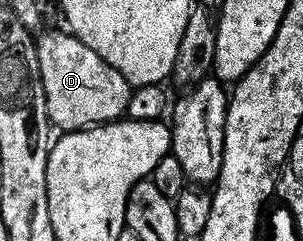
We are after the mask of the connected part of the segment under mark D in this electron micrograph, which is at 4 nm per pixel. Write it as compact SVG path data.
M49 31L37 39L39 53L39 73L43 77L43 89L47 93L47 109L49 122L58 132L88 131L91 127L101 127L105 123L116 123L126 118L129 110L129 98L134 88L125 80L125 72L111 69L95 49L87 49L83 41L79 41L72 33Z

